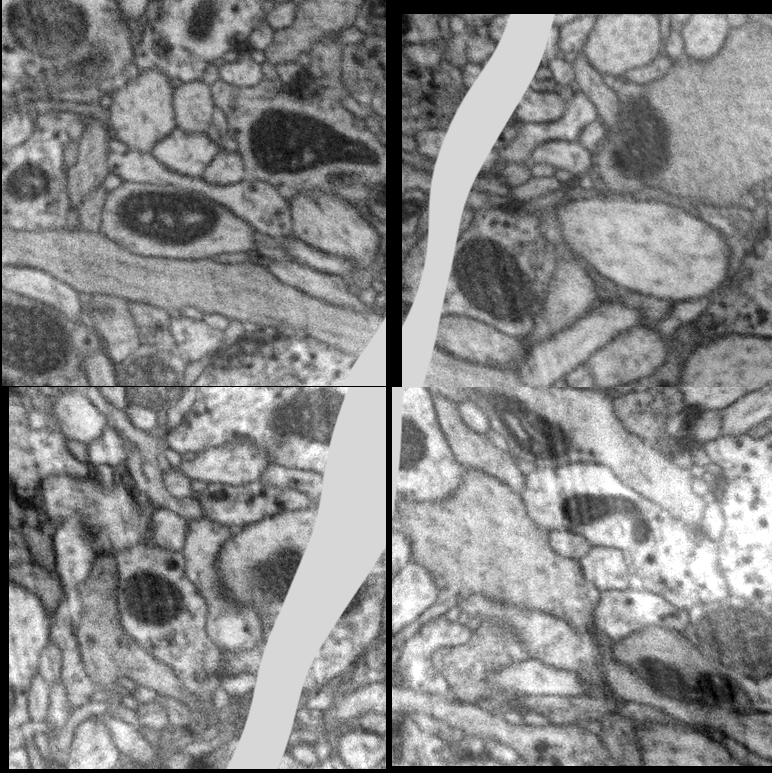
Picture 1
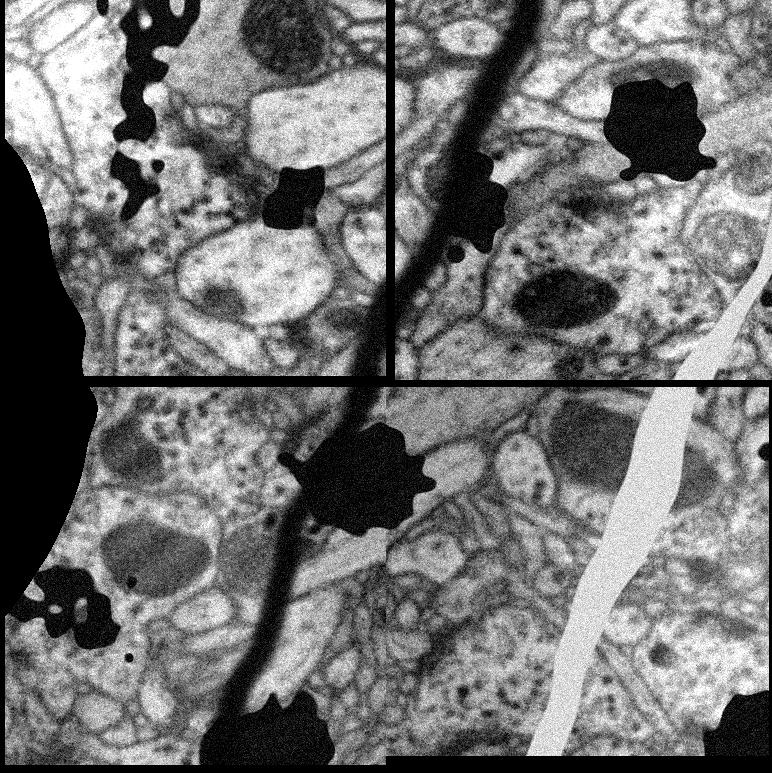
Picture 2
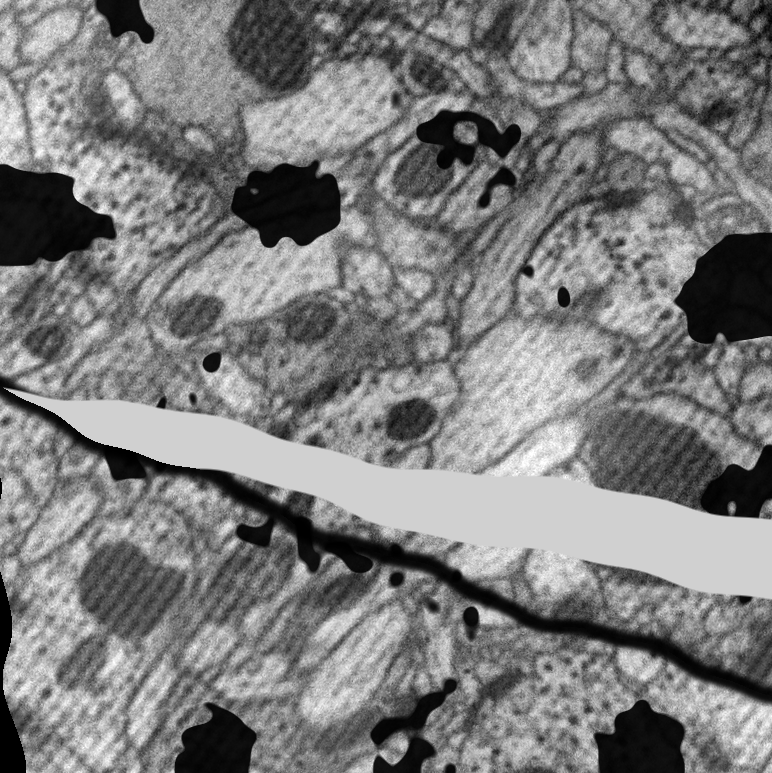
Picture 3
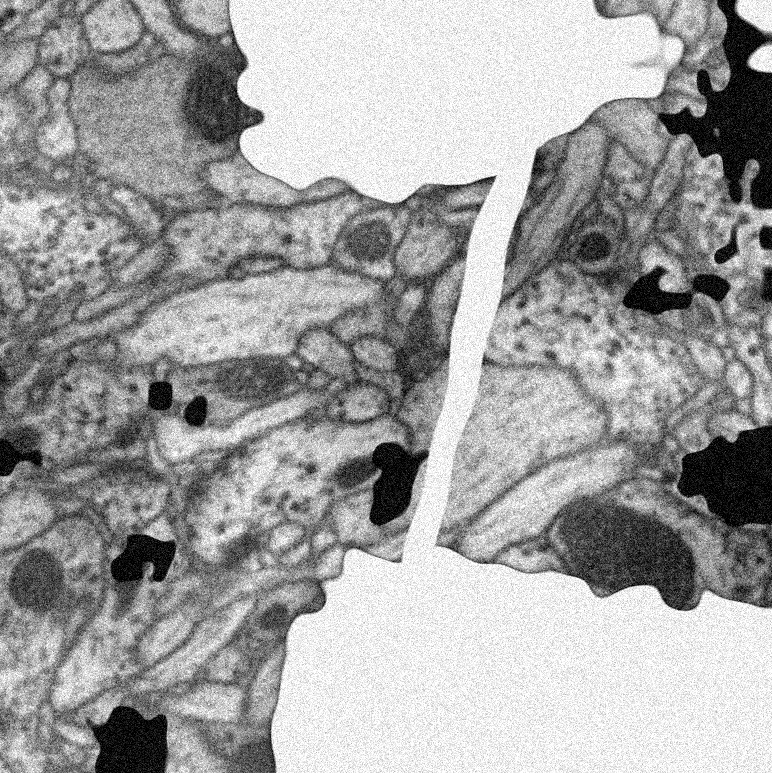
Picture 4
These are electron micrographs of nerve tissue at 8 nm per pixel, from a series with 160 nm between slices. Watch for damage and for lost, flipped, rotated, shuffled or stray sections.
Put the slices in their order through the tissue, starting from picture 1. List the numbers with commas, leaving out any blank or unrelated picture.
1, 2, 3, 4

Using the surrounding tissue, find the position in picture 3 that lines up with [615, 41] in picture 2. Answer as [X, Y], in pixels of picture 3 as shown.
[633, 50]

